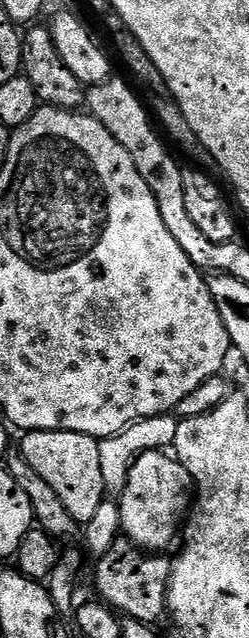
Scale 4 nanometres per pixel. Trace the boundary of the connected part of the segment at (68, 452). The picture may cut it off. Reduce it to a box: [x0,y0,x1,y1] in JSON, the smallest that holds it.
[21,432,105,526]

